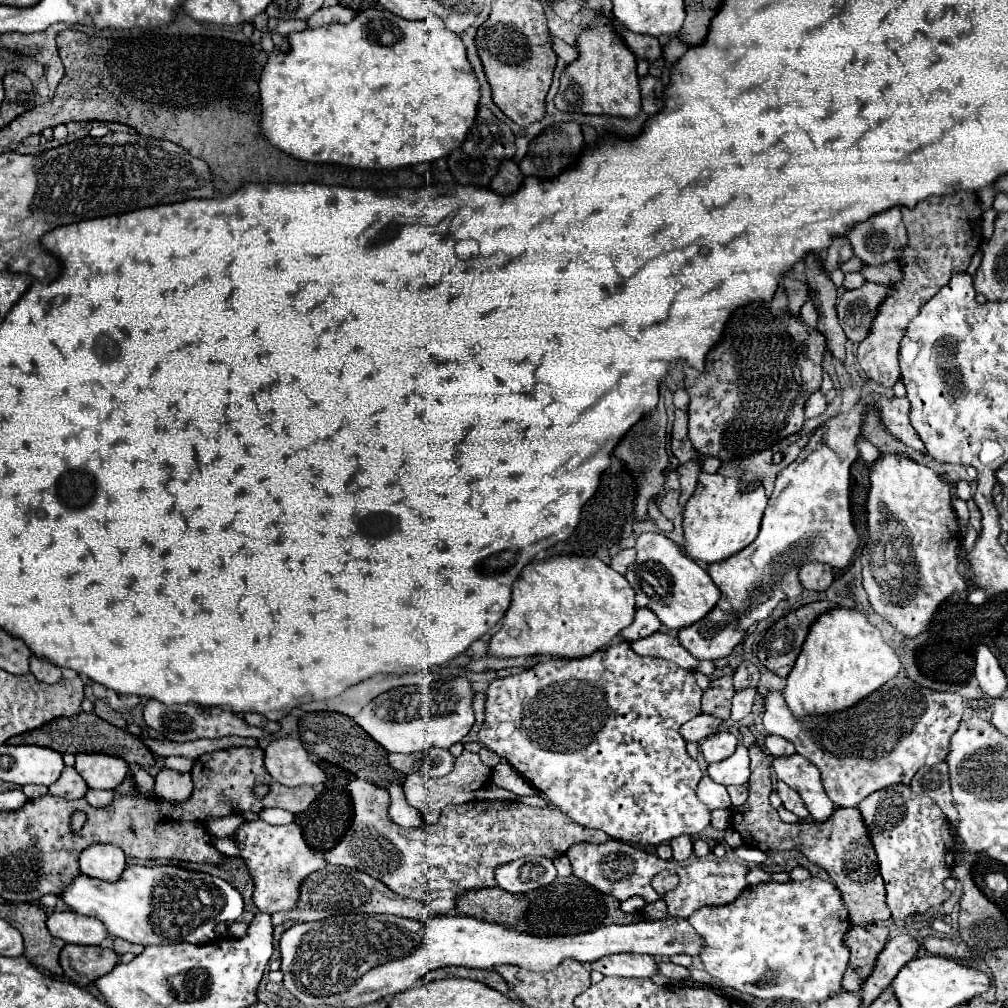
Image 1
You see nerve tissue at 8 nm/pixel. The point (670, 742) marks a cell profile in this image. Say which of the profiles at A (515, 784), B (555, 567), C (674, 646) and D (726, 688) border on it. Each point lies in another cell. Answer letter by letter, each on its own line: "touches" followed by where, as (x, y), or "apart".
A: touches (522, 777)
B: touches (582, 657)
C: touches (659, 657)
D: touches (700, 701)

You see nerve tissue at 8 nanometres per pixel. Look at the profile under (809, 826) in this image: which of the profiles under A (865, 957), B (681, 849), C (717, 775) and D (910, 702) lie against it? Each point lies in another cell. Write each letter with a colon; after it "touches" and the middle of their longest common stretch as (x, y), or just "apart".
A: touches (868, 923)
B: apart
C: touches (749, 766)
D: touches (847, 806)

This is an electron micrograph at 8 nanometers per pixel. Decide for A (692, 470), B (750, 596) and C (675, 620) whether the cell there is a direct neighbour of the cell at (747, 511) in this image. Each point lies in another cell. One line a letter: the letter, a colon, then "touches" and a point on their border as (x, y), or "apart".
A: touches (693, 490)
B: touches (751, 542)
C: touches (689, 555)

